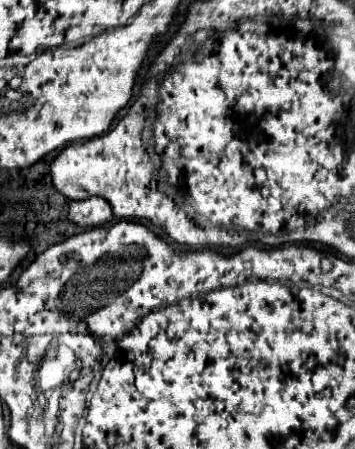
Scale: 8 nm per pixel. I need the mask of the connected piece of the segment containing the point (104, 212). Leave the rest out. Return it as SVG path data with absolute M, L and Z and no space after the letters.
M84 199L84 201L68 201L68 219L84 229L100 227L112 221L112 209L104 199Z

